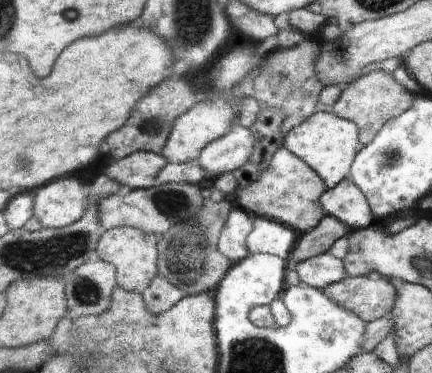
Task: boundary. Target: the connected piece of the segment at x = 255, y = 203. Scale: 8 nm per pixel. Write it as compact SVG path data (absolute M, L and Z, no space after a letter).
M281 147L273 156L268 169L249 186L238 191L238 204L255 218L266 218L287 228L299 236L314 230L326 216L319 200L326 194L327 186L314 169L310 169L298 156Z

